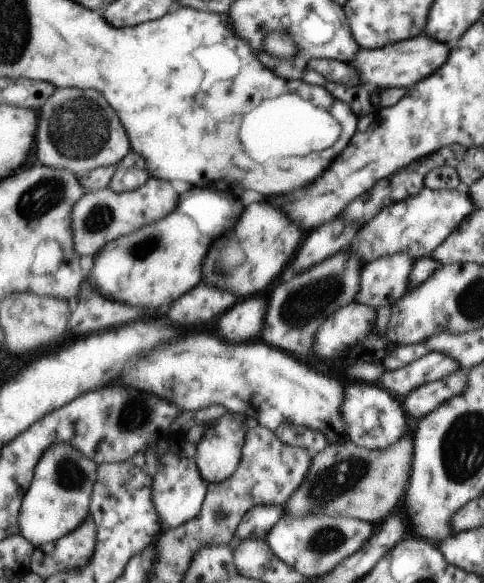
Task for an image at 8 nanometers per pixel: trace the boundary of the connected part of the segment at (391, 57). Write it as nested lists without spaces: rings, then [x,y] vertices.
[[[421,34],[378,49],[359,48],[355,58],[347,64],[358,72],[360,82],[363,82],[363,86],[366,86],[368,90],[373,90],[373,88],[407,89],[440,69],[440,66],[443,66],[448,60],[448,52],[449,48],[445,43]]]

